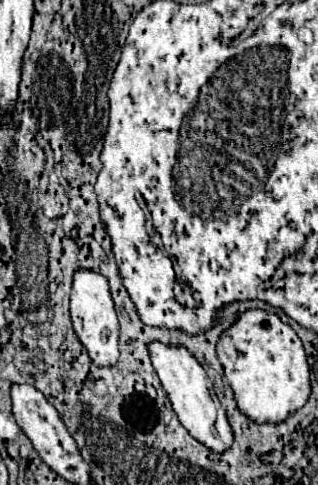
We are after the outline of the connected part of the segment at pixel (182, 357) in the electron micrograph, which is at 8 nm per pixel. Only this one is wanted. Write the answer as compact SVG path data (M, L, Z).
M161 342L149 344L149 354L153 368L169 394L169 400L173 404L173 410L183 424L183 428L203 446L207 446L215 454L223 454L233 446L233 428L227 420L227 414L223 406L219 404L219 398L213 390L211 380L207 378L207 372L201 368L201 364L193 358L193 354L185 348L173 348L165 346Z

